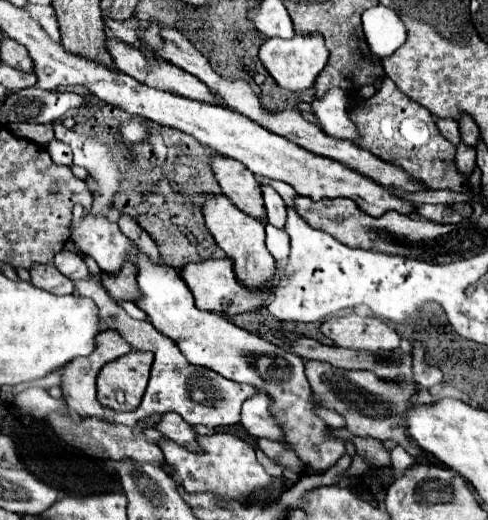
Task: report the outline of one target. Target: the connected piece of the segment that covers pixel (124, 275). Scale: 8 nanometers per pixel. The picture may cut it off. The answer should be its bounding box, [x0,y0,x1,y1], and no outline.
[103,261,141,301]

